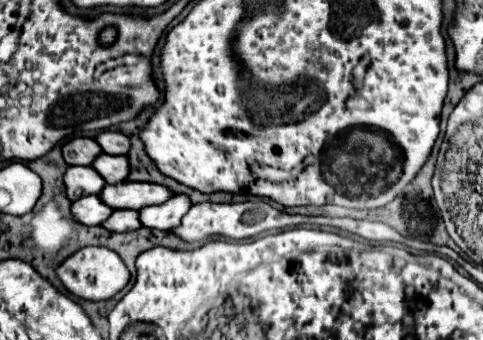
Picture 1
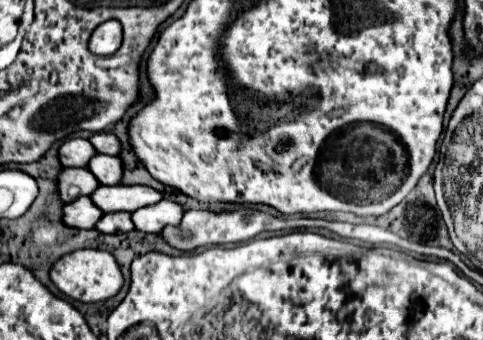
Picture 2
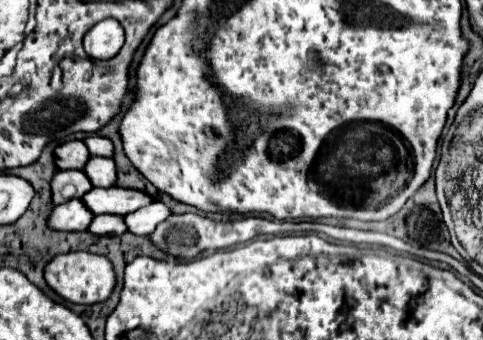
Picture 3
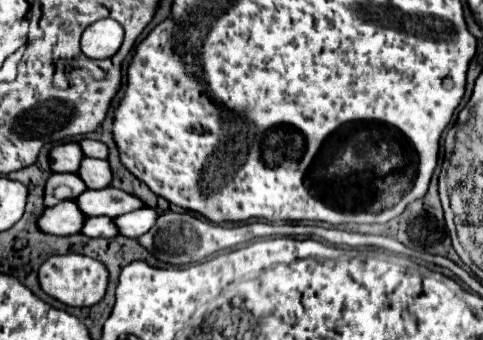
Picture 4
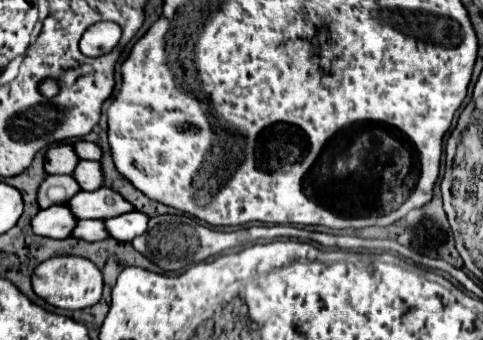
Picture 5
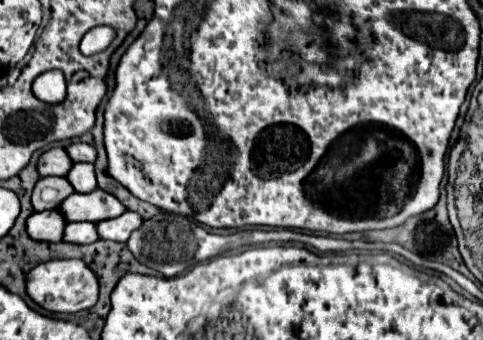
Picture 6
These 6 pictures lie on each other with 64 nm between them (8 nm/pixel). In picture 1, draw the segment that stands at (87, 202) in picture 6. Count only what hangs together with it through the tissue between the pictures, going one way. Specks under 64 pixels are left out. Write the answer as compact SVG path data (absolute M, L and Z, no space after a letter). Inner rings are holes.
M120 182L116 186L106 184L100 192L100 198L114 210L140 210L152 204L164 204L172 192L162 184L152 182Z

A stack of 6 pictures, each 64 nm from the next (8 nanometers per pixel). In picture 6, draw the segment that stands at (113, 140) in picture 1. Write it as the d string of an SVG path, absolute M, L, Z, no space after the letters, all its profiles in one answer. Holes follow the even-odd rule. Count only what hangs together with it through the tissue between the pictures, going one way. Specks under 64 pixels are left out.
M74 142L66 148L66 152L74 162L94 162L96 160L96 148L92 144Z

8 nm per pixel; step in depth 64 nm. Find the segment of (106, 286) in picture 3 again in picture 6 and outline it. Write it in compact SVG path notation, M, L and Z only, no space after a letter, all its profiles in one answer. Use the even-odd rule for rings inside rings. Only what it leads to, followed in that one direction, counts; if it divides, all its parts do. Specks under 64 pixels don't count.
M48 260L32 268L26 278L26 290L34 302L38 302L42 308L50 312L62 312L62 314L74 314L80 310L88 310L98 302L98 276L84 264L84 260Z

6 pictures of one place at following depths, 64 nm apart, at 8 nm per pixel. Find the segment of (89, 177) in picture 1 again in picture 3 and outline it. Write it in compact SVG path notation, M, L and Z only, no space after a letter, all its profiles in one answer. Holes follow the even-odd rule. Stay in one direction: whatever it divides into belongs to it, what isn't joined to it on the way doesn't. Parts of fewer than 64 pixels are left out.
M58 170L52 178L52 202L64 204L72 198L82 198L94 186L82 170Z

